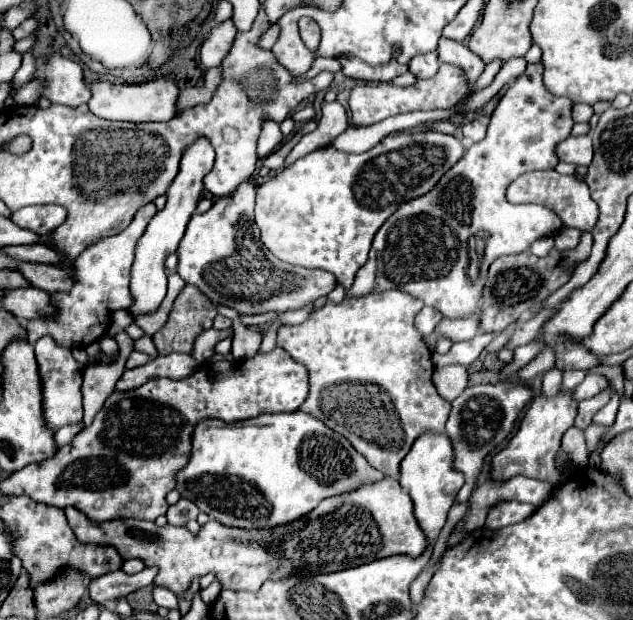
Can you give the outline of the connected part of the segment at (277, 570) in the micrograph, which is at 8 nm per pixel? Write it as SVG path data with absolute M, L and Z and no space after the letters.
M383 479L379 483L363 485L353 493L325 499L301 521L275 527L273 531L231 529L217 521L209 521L197 535L193 535L187 527L157 527L153 521L141 519L95 523L73 507L67 507L65 515L79 541L109 543L123 559L140 558L147 567L159 567L155 585L165 587L175 595L183 595L193 577L203 577L207 573L215 573L223 589L257 591L269 577L281 579L287 575L333 573L391 555L419 557L429 547L429 541L413 515L413 501L395 479Z

